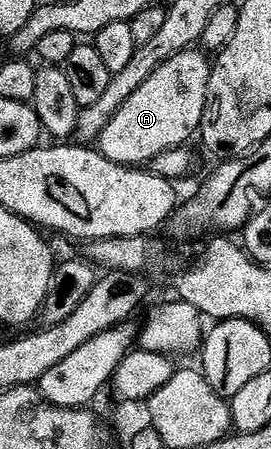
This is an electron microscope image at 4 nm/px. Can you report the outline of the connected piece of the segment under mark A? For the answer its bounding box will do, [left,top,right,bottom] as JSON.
[97,49,212,165]

